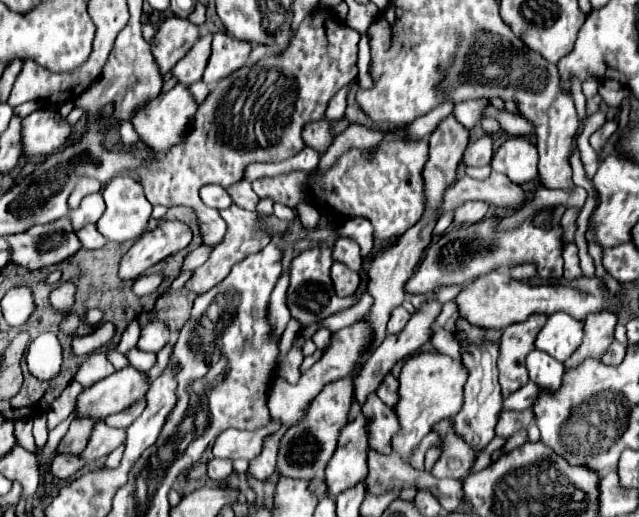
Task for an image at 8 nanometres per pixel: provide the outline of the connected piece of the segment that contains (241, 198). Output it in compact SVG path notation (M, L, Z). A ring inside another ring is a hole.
M237 182L237 184L233 184L229 190L229 196L233 198L233 202L237 202L237 206L241 206L241 208L245 208L245 210L255 210L255 206L257 206L257 194L253 192L253 188L251 188L251 184L247 184L247 182Z

